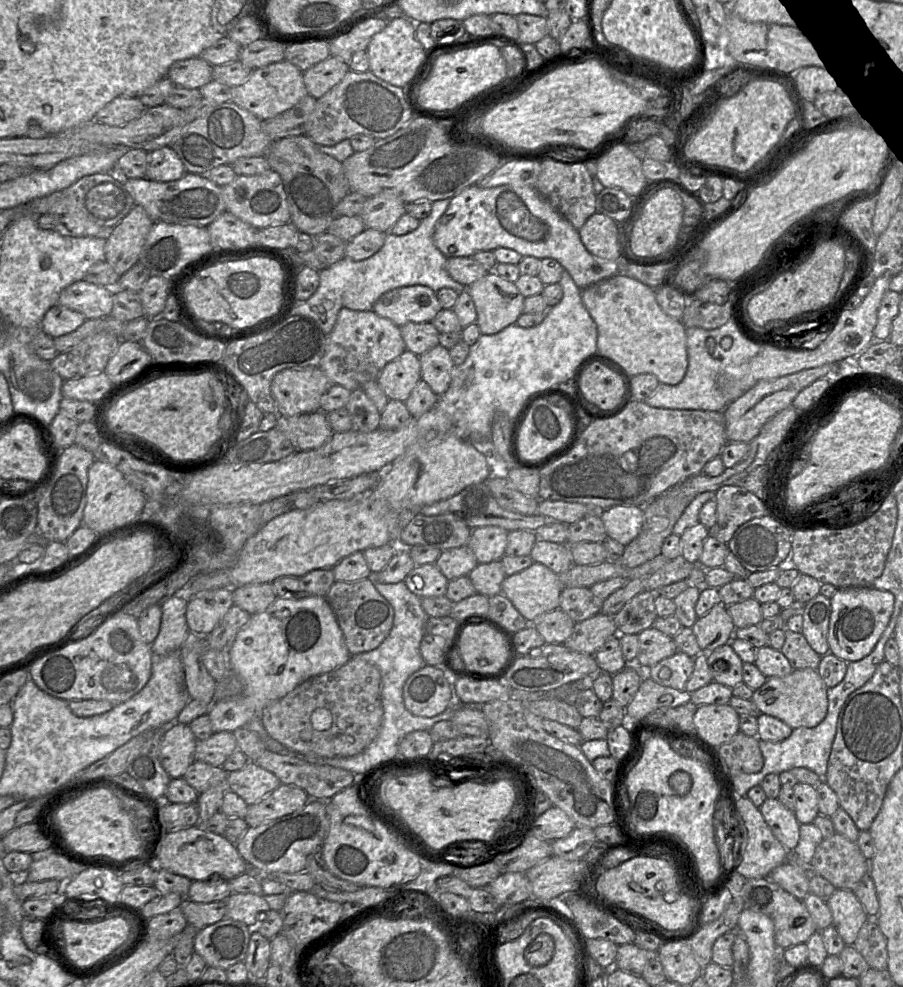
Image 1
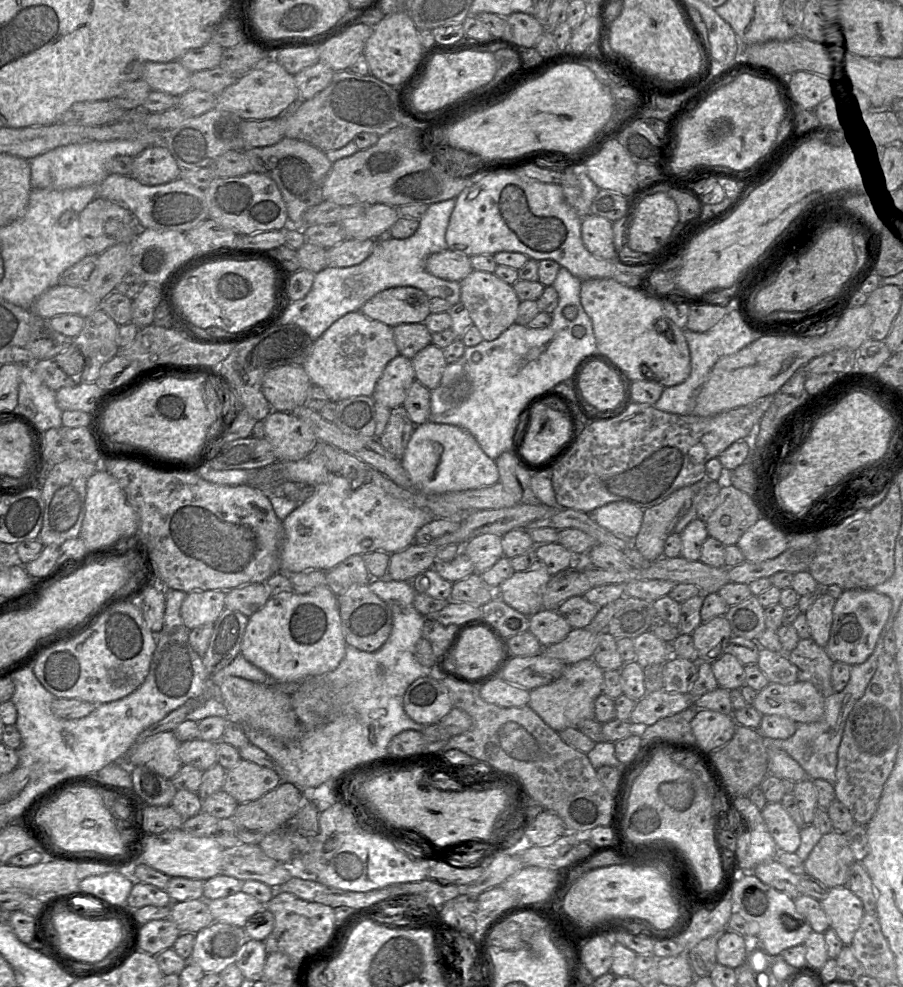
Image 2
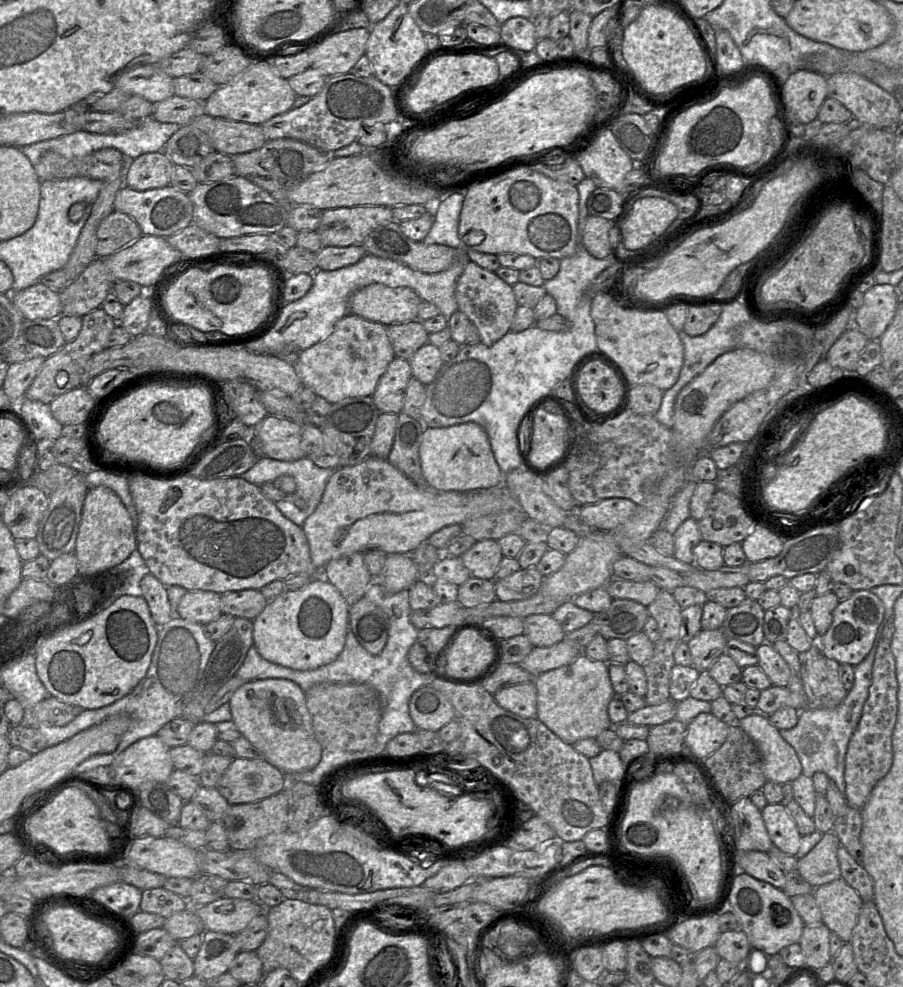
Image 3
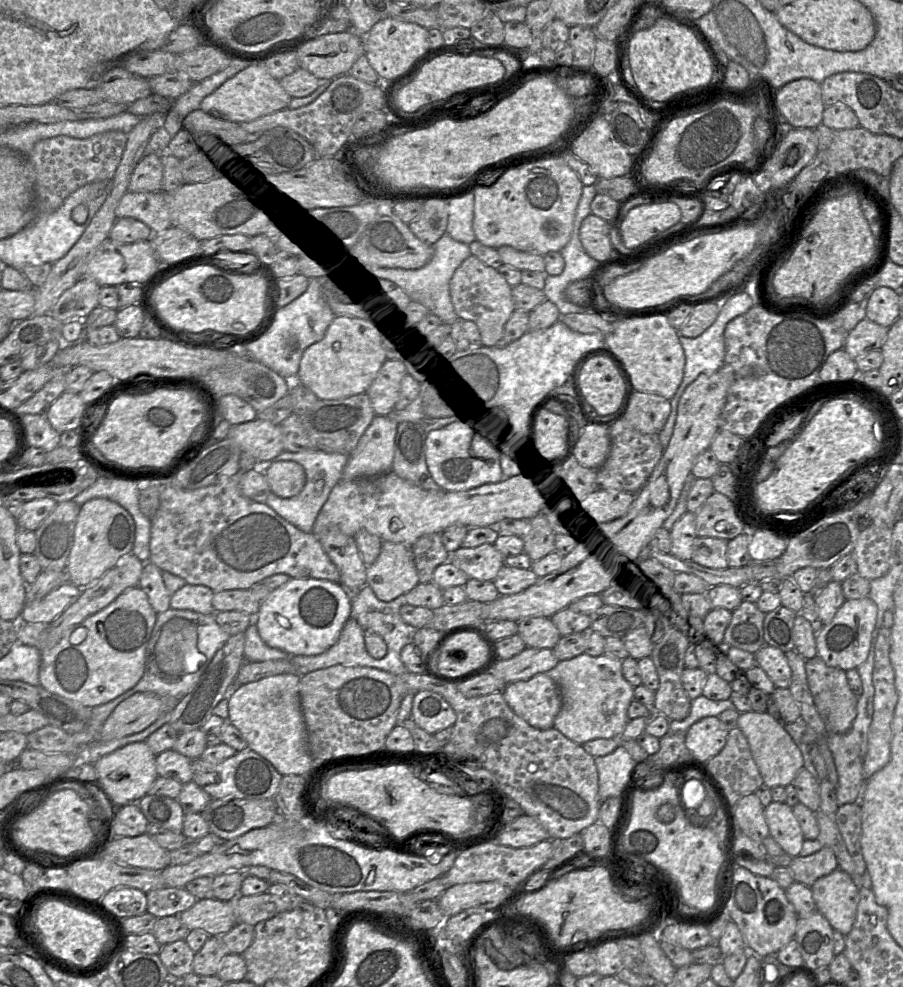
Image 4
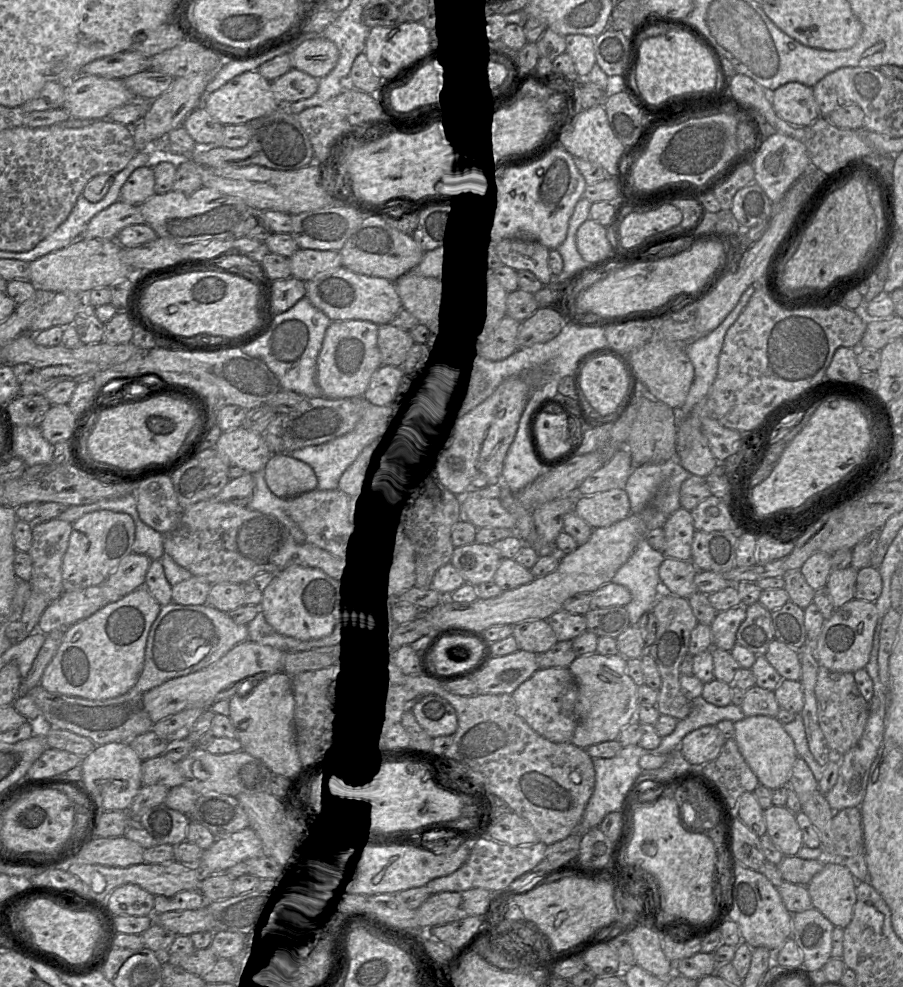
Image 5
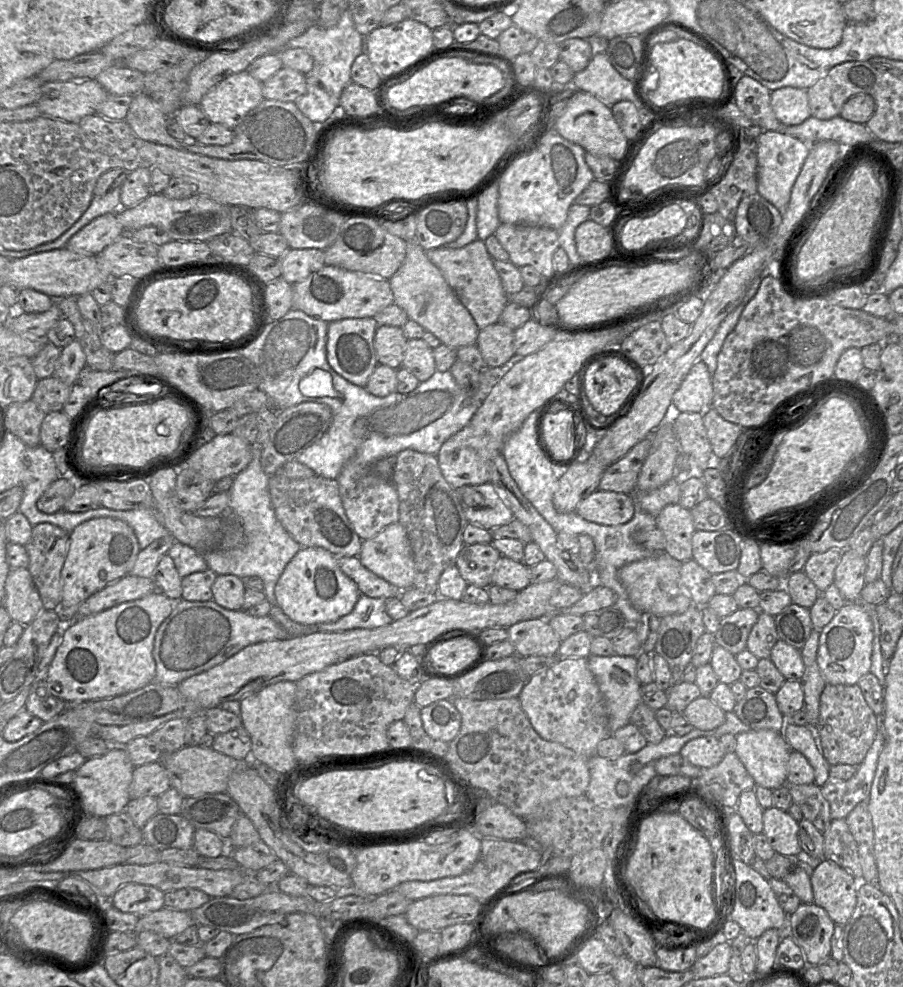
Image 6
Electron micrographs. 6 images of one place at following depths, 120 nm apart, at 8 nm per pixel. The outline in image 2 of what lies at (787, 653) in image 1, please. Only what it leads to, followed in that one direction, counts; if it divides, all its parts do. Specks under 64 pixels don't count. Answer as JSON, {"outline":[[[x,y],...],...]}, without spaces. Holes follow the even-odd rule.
{"outline":[[[812,638],[800,639],[787,656],[796,667],[798,680],[812,683],[824,696],[835,693],[831,684],[834,661],[825,647],[819,646]]]}

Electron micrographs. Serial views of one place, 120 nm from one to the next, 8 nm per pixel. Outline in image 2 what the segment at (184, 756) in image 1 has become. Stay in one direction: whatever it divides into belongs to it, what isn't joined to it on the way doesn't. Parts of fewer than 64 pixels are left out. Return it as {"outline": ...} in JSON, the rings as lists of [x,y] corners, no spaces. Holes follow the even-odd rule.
{"outline":[[[173,731],[153,735],[128,753],[128,766],[145,766],[159,775],[172,779],[183,765],[178,750],[181,742]]]}

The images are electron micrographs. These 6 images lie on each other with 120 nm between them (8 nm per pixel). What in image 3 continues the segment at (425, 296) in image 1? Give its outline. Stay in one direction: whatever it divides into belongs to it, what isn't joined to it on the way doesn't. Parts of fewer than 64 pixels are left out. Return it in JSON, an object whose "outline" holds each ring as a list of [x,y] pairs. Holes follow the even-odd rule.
{"outline":[[[373,283],[355,291],[348,301],[348,313],[368,321],[390,326],[418,320],[418,307],[422,302],[408,287],[388,287]]]}

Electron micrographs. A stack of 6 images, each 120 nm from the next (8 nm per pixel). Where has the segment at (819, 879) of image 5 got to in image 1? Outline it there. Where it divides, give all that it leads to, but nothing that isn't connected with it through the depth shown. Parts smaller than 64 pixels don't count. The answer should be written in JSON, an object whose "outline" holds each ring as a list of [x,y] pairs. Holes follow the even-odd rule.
{"outline":[[[836,889],[826,902],[832,913],[833,925],[842,940],[846,945],[853,945],[868,920],[863,905],[853,891],[846,889]]]}

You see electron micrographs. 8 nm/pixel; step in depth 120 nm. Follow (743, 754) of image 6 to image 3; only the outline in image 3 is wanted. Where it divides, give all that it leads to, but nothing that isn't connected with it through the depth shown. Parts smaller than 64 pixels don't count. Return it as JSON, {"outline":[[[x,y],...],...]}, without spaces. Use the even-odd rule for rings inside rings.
{"outline":[[[753,713],[737,723],[756,744],[766,780],[779,784],[793,782],[802,774],[801,762],[795,749],[783,739],[768,716]]]}

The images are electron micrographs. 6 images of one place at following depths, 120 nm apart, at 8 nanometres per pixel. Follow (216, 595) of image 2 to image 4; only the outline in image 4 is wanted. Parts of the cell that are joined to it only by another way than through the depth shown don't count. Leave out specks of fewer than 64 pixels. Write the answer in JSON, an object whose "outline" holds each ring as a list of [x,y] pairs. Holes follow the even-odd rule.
{"outline":[[[185,584],[174,592],[170,599],[170,608],[191,610],[204,615],[213,614],[213,591],[203,585]]]}

